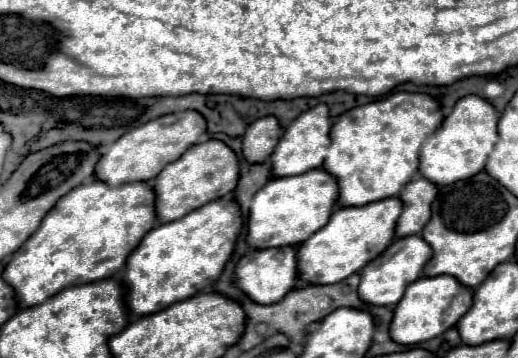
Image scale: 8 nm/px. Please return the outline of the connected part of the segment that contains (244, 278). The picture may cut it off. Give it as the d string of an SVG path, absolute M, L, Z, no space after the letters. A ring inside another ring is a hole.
M282 246L282 248L266 248L266 250L250 250L238 264L236 264L236 278L238 286L258 304L274 304L280 302L290 290L296 288L300 278L298 260L296 260L296 246Z

